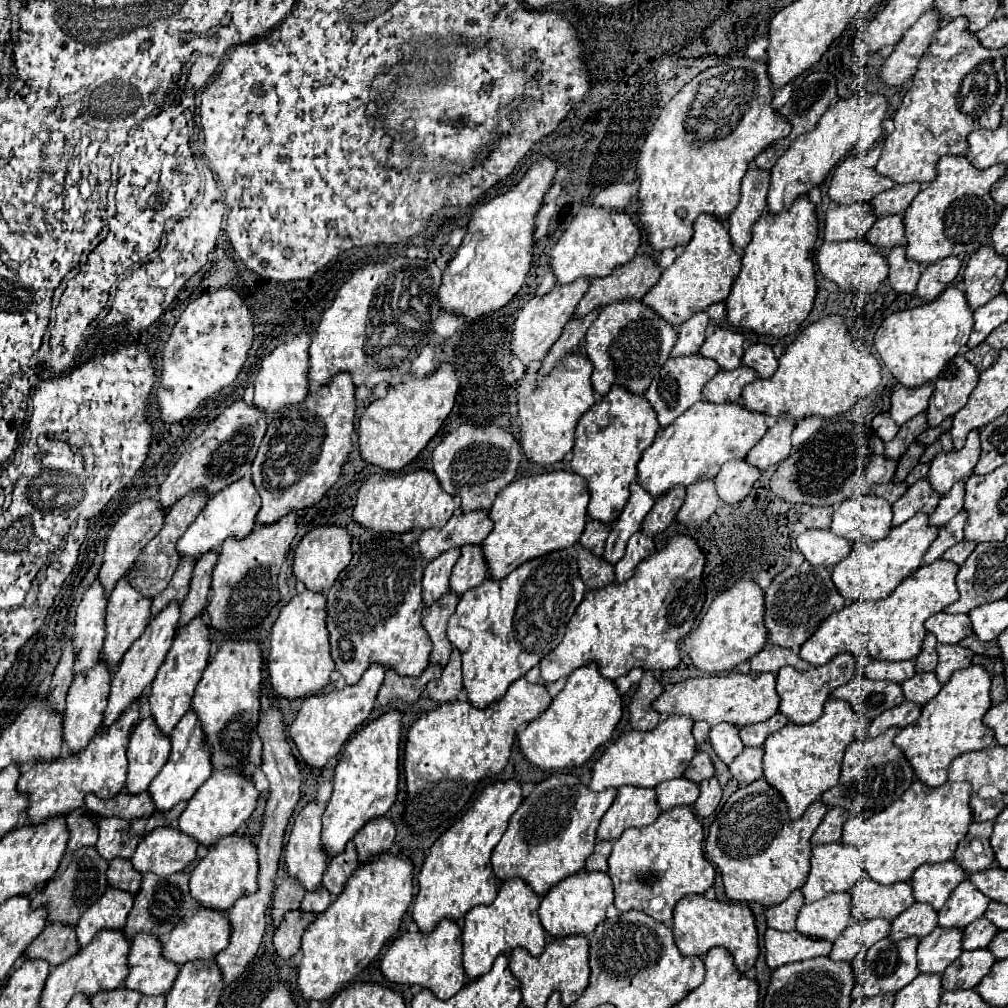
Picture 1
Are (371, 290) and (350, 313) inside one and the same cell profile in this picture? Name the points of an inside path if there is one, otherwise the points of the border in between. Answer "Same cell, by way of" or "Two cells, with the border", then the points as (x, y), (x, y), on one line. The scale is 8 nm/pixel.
Same cell, by way of (353, 313)

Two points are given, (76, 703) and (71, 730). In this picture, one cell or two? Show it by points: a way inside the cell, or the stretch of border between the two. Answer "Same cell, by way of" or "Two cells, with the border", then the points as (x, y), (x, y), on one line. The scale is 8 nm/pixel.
Same cell, by way of (73, 717)

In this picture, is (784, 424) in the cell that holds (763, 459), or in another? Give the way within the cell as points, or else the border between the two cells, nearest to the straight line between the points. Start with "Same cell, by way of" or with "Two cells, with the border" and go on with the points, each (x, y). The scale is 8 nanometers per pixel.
Same cell, by way of (780, 446)

